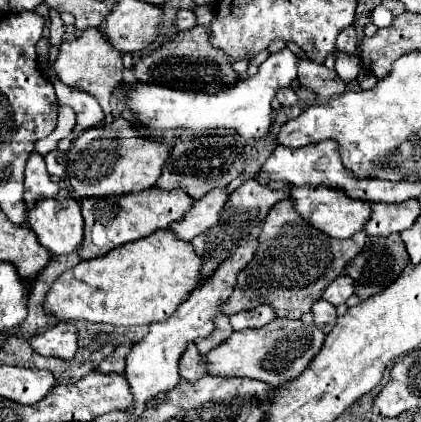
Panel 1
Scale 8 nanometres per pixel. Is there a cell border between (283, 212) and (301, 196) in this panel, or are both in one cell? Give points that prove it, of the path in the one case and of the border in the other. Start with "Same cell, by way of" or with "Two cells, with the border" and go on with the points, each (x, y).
Two cells, with the border (288, 199), (293, 204), (293, 209), (303, 218), (305, 223), (317, 228), (321, 233), (329, 237), (337, 238)

